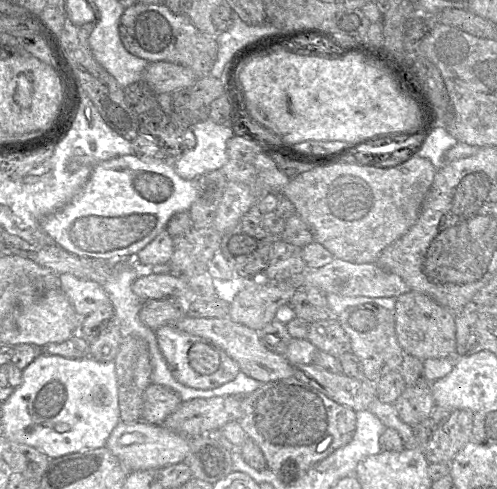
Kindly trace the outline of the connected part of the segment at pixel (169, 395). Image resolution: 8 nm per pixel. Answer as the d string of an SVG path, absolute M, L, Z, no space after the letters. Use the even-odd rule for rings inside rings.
M151 383L143 394L142 420L161 425L181 402L178 394L172 389Z

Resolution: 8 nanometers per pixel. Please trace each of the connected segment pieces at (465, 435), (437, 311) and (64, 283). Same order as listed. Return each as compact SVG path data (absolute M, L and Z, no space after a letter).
M453 410L450 418L437 427L423 448L430 464L450 463L456 454L472 440L474 413Z
M409 291L397 297L393 312L397 340L405 355L421 360L455 356L456 326L453 312L416 291Z
M72 274L60 275L61 290L69 299L74 311L86 317L99 308L108 308L110 299L103 286Z

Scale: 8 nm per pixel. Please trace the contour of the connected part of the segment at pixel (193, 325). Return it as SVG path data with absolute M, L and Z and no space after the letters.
M184 316L175 326L183 332L211 341L238 364L240 372L262 384L293 376L293 365L284 355L267 350L259 339L257 331L235 323L229 317L193 318Z

